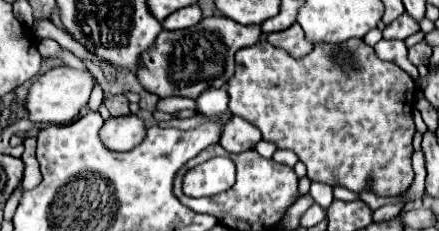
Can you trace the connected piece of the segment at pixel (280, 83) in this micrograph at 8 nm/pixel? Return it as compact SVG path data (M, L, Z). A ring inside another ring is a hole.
M259 40L255 46L247 46L241 48L235 56L237 66L235 66L235 74L233 78L227 82L227 92L229 92L229 110L231 114L237 114L241 118L247 118L253 126L257 126L263 134L265 140L271 140L277 144L277 148L287 148L293 150L299 160L307 166L307 176L309 180L317 180L317 182L325 182L329 186L345 186L351 192L361 192L365 188L371 188L377 196L399 196L401 192L405 192L411 182L413 182L413 168L411 168L411 154L413 154L413 136L415 136L415 124L413 124L413 104L415 104L415 92L417 86L413 82L413 78L401 70L397 64L393 62L385 62L381 60L375 50L371 46L367 46L363 40L347 40L343 44L317 44L307 58L299 58L293 60L291 56L287 56L287 52L273 48L271 44L267 44L267 40Z

